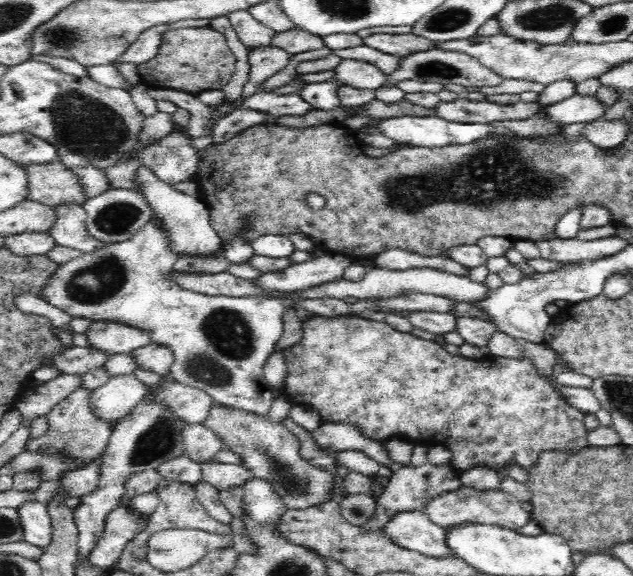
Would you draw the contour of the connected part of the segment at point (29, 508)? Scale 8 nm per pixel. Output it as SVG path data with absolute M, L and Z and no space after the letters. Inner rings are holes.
M26 502L16 512L24 530L23 542L42 549L50 546L53 527L47 503Z

